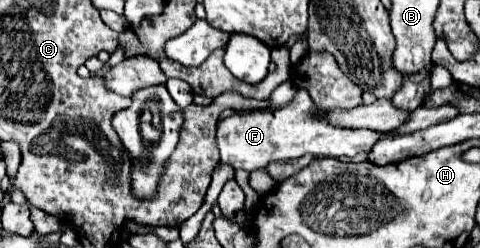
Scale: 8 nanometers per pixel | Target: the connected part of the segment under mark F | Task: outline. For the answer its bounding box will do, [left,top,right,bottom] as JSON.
[217,89,379,171]

